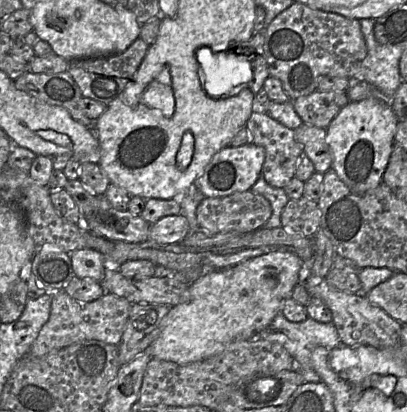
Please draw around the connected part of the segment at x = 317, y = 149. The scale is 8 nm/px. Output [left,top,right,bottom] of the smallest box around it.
[294,123,332,174]

